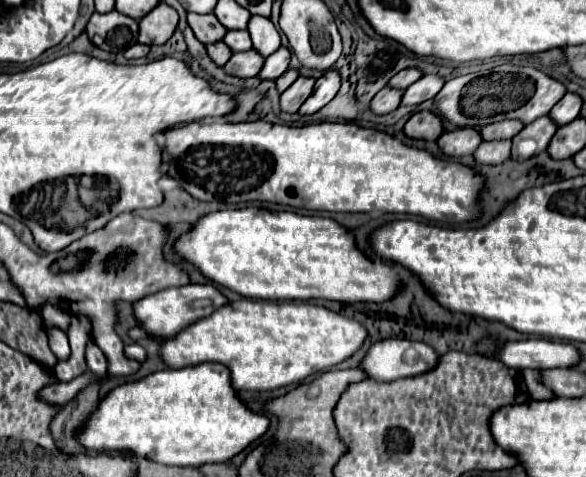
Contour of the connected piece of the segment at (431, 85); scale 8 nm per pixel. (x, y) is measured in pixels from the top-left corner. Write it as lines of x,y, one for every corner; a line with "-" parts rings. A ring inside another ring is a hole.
424,74
420,80
416,80
412,86
404,90
402,96
402,106
418,106
424,100
434,98
440,88
444,86
444,78
438,74

